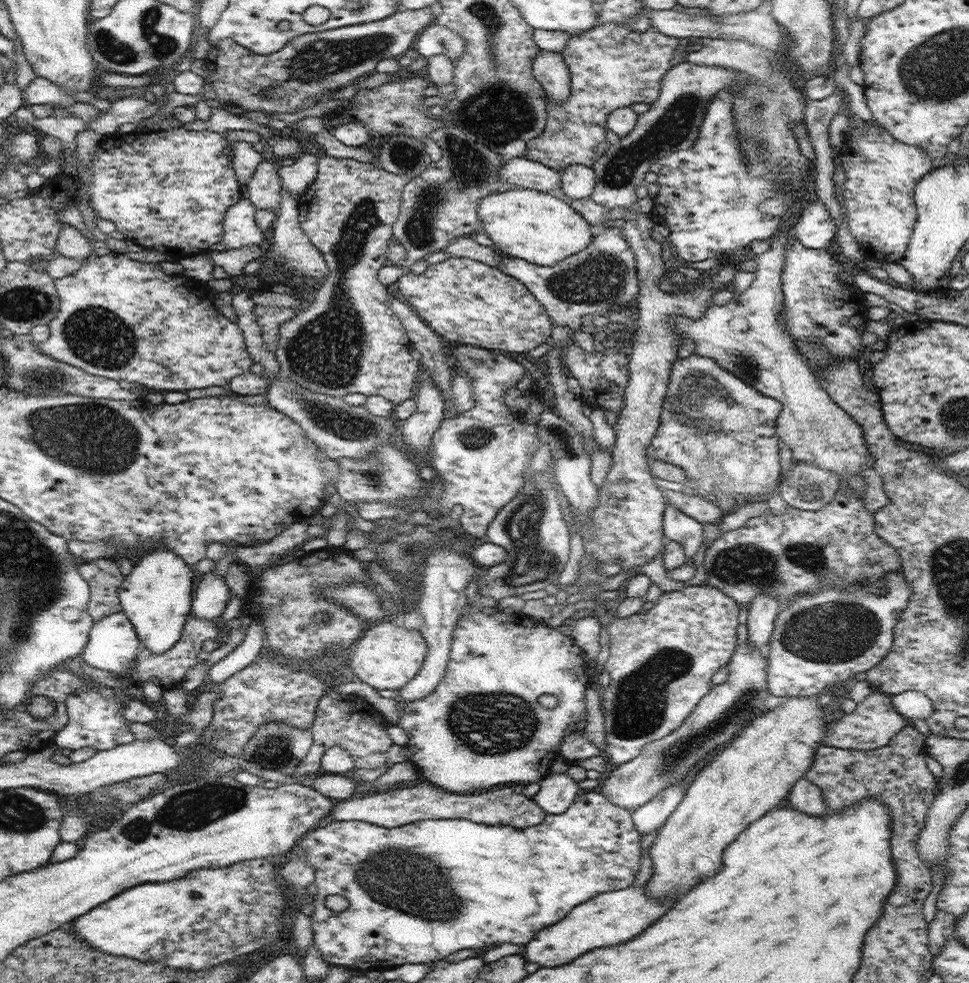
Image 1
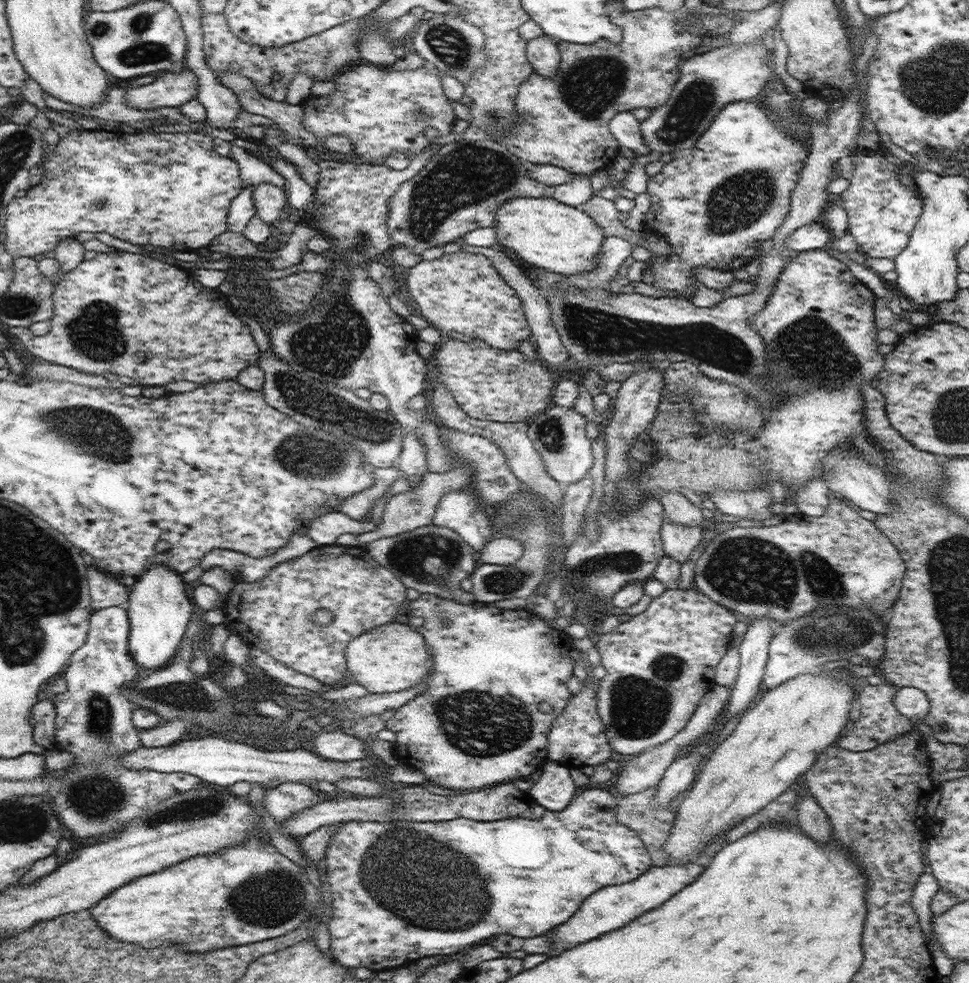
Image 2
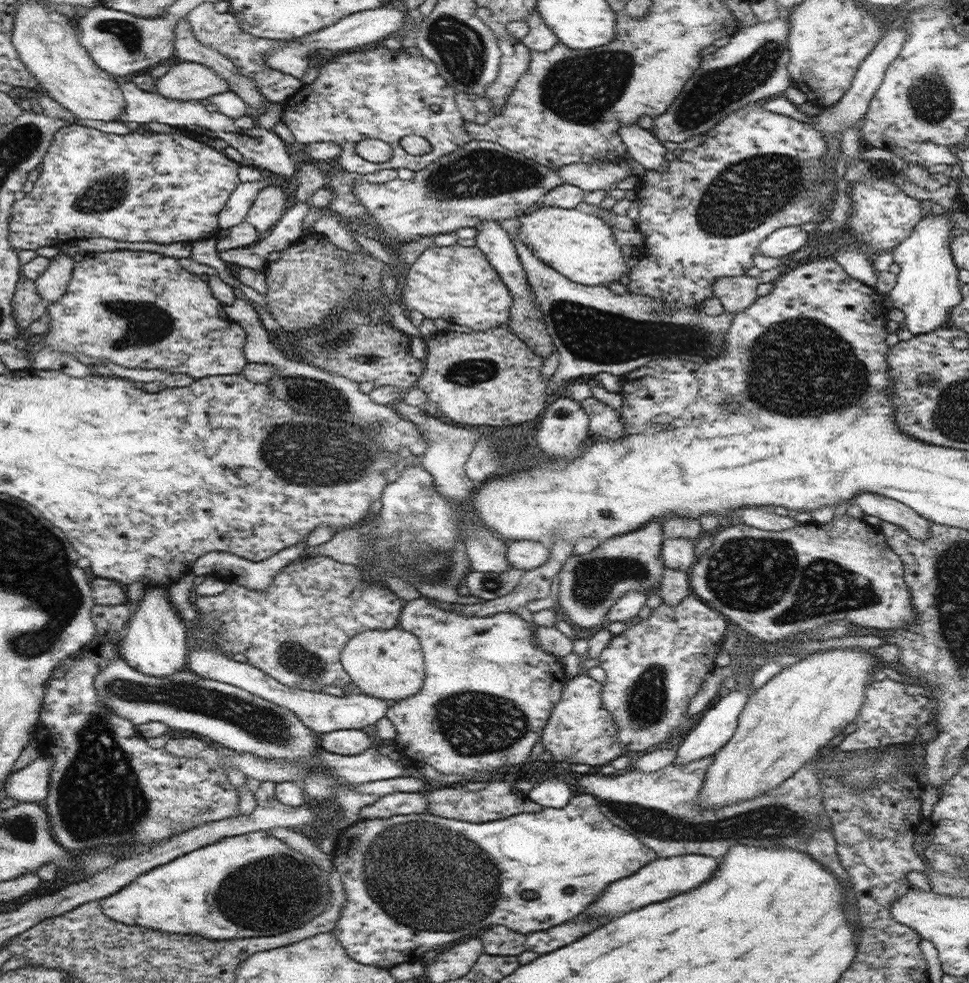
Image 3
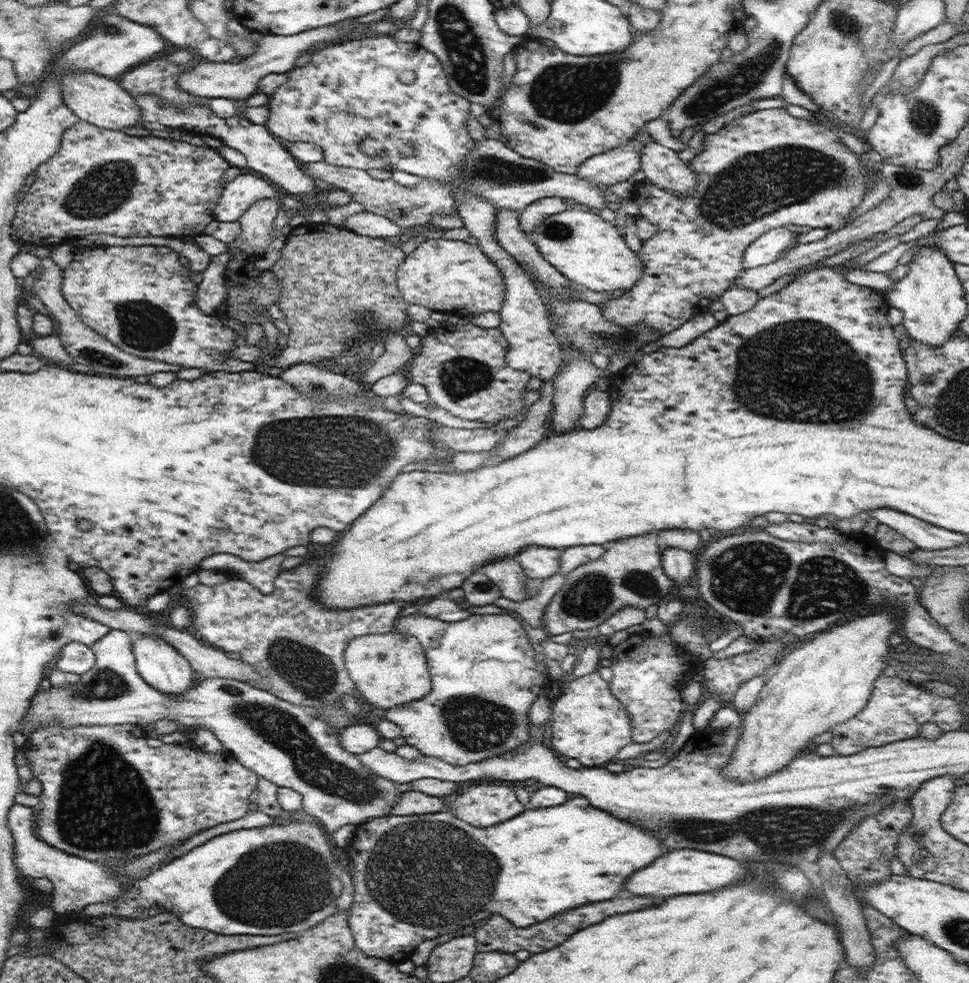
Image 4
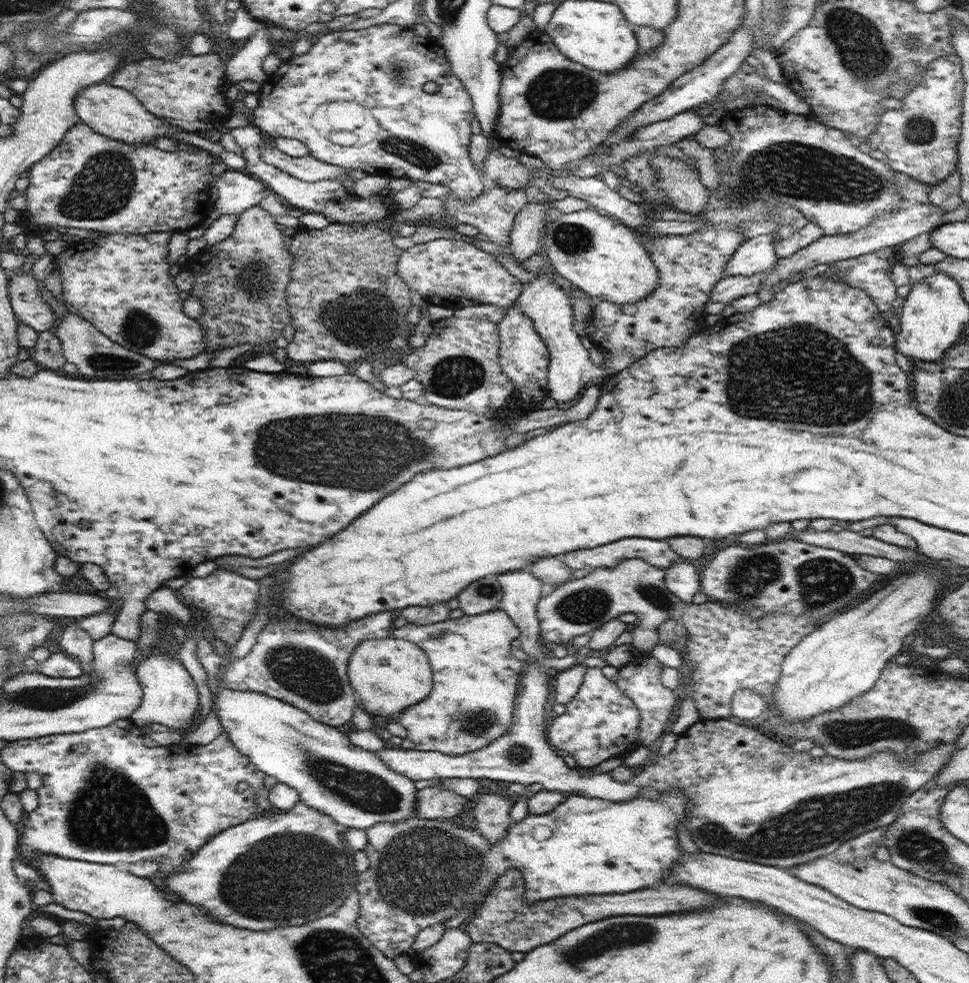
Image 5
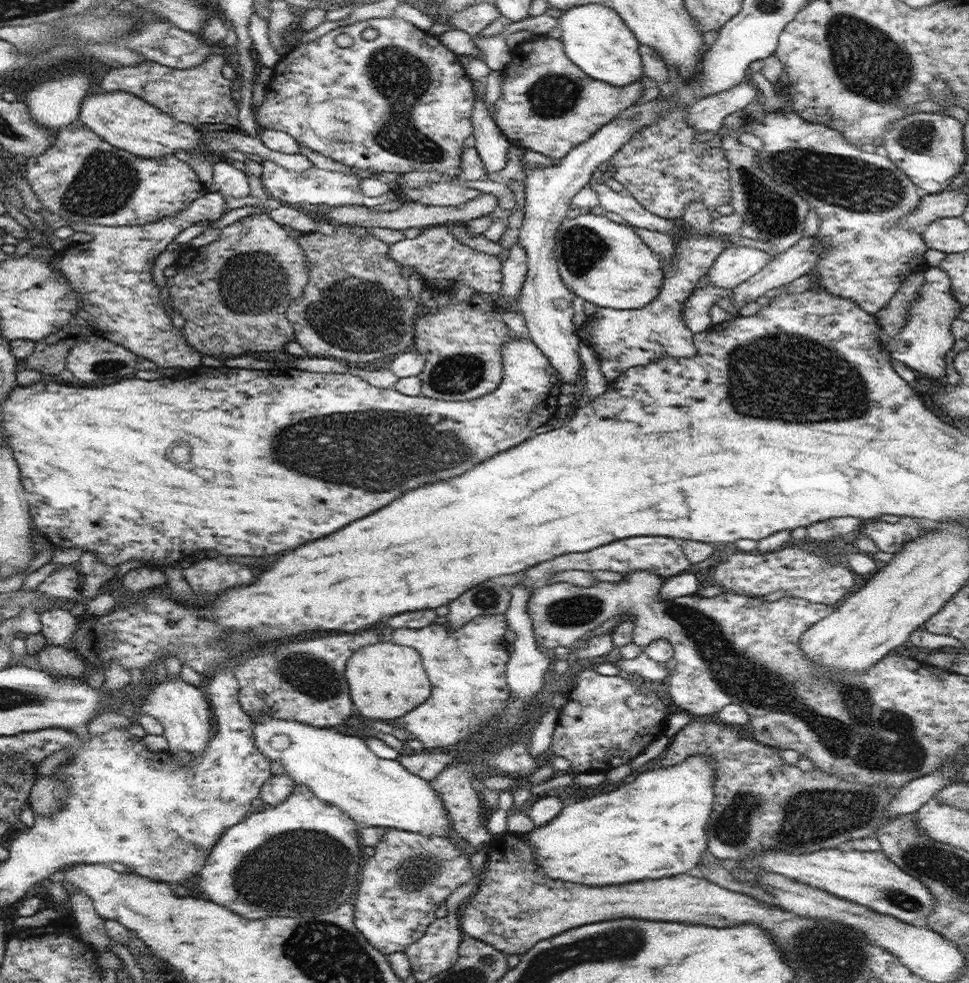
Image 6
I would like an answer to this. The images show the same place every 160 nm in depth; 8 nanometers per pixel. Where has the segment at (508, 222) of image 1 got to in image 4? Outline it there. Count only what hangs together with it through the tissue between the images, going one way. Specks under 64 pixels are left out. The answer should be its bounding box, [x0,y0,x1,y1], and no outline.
[530,208,643,292]

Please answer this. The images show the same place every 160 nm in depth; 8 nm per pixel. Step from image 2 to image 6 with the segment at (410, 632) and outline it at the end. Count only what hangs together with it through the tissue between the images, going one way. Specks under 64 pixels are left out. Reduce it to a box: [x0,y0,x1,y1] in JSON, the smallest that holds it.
[345,641,430,720]

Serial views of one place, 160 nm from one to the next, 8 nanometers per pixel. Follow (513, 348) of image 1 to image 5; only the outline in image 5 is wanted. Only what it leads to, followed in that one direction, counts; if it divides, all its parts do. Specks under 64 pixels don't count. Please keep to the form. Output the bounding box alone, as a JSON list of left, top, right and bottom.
[397,237,523,309]

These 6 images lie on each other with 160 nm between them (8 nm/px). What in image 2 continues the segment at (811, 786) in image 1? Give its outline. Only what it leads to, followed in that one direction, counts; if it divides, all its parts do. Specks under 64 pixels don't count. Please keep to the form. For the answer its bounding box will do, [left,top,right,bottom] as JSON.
[796,791,832,842]

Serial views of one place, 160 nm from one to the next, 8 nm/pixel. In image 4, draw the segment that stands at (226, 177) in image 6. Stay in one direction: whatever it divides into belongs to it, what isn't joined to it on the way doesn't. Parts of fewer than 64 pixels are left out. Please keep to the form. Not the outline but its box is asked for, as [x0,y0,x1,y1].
[214,173,280,222]

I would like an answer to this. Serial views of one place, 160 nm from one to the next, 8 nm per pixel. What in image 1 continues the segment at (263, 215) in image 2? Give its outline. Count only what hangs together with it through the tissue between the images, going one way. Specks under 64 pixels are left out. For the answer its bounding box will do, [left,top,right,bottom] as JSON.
[245,158,282,211]

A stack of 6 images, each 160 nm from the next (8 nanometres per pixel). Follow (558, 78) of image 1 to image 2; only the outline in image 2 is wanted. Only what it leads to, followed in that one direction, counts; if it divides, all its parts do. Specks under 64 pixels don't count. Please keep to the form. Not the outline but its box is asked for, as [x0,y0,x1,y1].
[526,33,561,78]

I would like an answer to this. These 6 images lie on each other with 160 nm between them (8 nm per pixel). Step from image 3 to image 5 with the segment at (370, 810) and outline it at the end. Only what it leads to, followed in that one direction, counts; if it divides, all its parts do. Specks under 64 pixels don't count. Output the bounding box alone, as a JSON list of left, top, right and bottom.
[415,785,469,820]

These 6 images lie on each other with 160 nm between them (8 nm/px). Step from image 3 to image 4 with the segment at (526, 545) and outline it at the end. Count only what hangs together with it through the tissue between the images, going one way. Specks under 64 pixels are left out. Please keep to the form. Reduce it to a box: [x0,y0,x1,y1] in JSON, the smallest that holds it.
[516,546,562,580]

